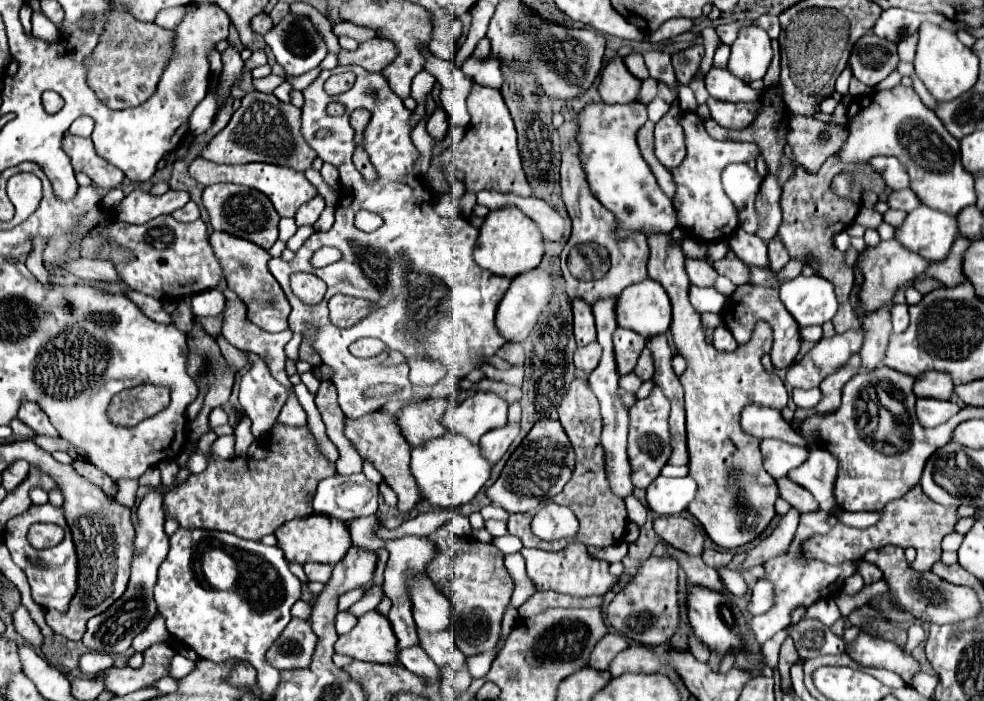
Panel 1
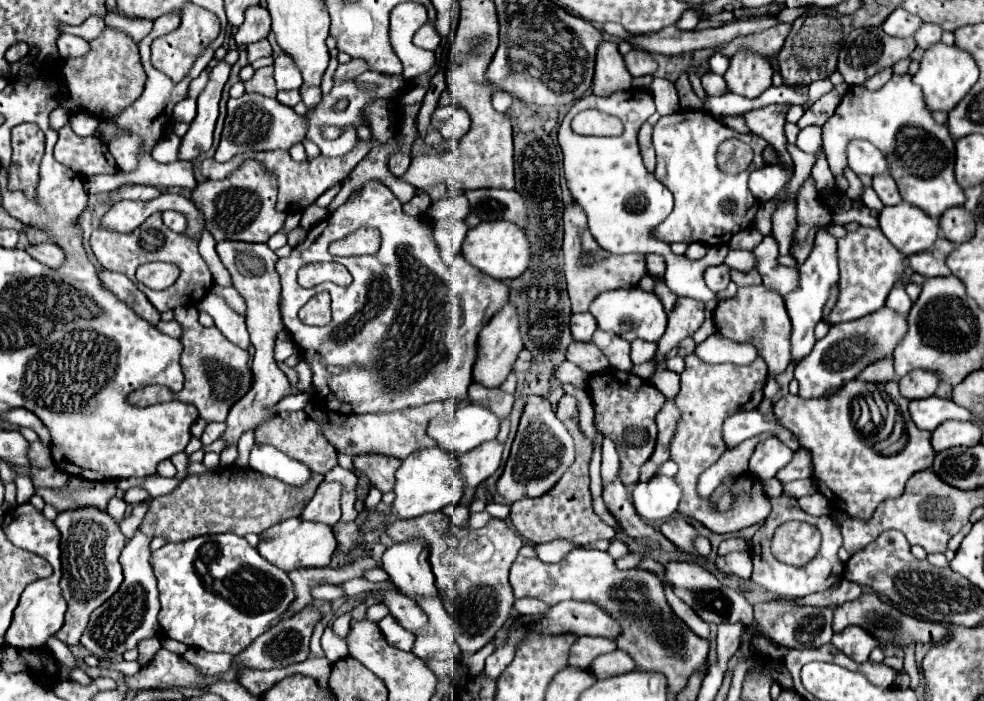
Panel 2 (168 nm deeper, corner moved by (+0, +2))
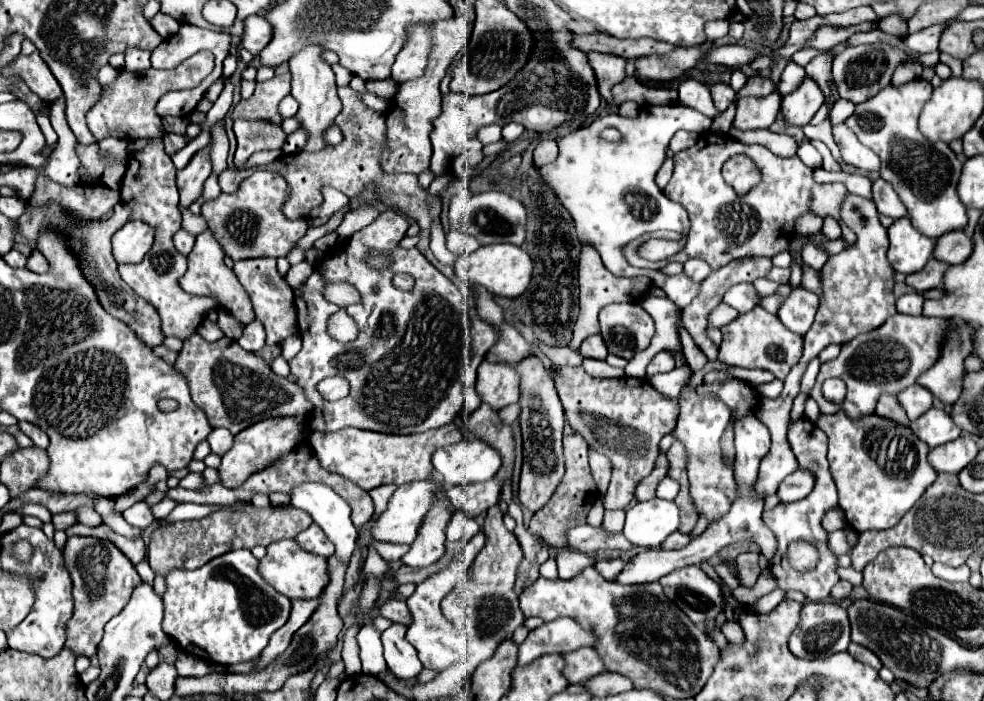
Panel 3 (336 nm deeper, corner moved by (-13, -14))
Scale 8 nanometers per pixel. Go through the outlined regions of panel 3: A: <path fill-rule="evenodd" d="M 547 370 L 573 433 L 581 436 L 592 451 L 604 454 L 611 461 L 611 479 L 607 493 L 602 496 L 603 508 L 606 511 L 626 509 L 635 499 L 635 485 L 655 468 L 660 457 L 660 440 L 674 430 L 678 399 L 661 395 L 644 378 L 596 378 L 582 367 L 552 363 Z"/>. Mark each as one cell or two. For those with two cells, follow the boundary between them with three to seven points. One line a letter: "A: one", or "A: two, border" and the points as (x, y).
A: one

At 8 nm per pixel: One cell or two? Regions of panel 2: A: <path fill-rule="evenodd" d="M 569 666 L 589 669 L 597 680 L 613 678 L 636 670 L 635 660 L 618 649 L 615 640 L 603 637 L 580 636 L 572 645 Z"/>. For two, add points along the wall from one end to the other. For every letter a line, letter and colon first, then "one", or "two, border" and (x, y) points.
A: two, border (617, 649), (598, 655), (591, 662), (589, 668)

